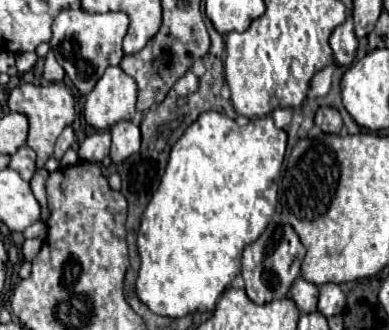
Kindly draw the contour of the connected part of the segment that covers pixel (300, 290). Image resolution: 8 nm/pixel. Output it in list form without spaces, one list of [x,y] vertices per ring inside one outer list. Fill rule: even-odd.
[[[297,278],[291,286],[291,298],[295,300],[295,304],[299,306],[301,312],[315,312],[317,310],[317,296],[319,296],[319,288],[311,282],[307,282],[305,278]]]

